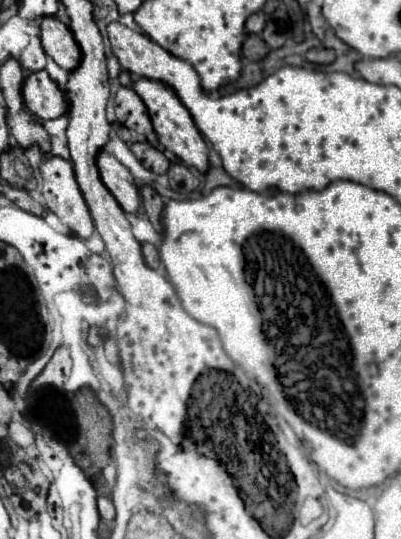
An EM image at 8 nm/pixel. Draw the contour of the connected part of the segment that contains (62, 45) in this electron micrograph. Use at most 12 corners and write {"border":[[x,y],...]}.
{"border":[[41,19],[45,53],[65,71],[81,63],[81,49],[67,25]]}

